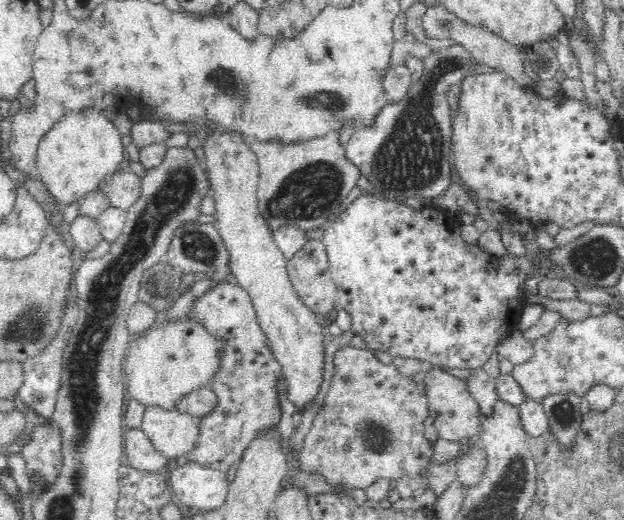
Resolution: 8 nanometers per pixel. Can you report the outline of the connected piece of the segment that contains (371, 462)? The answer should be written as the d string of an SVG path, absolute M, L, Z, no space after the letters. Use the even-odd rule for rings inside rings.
M344 346L334 353L333 363L329 391L304 439L303 452L295 459L296 469L318 469L334 483L359 485L363 488L378 476L391 481L405 475L405 472L410 478L416 478L419 474L425 476L427 462L431 458L431 443L422 435L422 422L426 418L422 385L400 374L392 363L381 364L367 348Z

